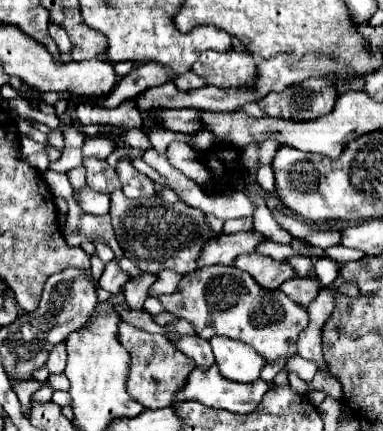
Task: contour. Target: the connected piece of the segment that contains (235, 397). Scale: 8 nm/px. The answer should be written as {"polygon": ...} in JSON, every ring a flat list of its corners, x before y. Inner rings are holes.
{"polygon":[[212,366,210,370,192,370,192,378,188,378,188,386,176,394,176,402,198,400,204,406,222,408,234,414,250,414,260,404,262,396,272,388,272,382,256,380,252,384,232,382]]}

